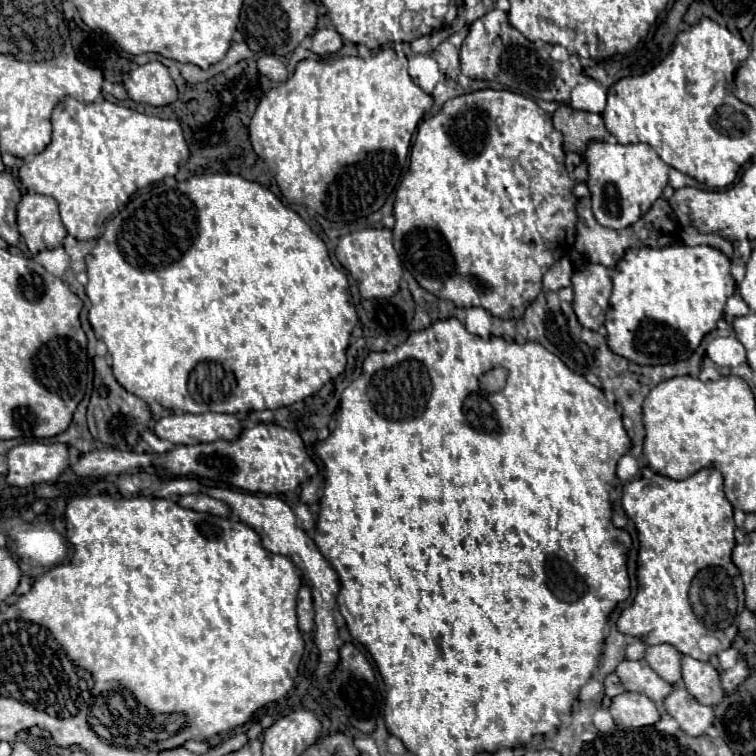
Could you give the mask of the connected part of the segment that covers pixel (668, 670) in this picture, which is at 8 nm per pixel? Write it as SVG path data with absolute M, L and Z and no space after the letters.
M652 645L646 649L646 657L648 665L668 683L676 683L682 677L682 653L672 647L672 645Z

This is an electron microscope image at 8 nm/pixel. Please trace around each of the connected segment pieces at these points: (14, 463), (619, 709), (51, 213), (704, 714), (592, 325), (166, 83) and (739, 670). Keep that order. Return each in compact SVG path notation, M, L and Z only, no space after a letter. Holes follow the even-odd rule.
M22 443L18 447L12 447L8 451L8 473L6 473L6 481L8 485L16 485L16 487L30 487L36 483L54 483L60 473L68 467L68 447L62 443Z
M622 693L614 697L610 705L610 713L614 721L624 729L654 725L660 719L654 701L650 701L642 693Z
M22 195L18 203L18 231L30 253L62 247L66 237L58 203L46 195Z
M674 687L674 691L664 699L664 707L678 721L680 729L692 737L706 735L706 729L714 723L712 707L696 703L696 699L680 687Z
M588 263L584 265L584 269L574 271L572 287L574 287L572 305L580 325L596 331L604 323L608 299L612 293L610 269ZM600 315L602 315L602 321L600 321Z
M150 61L142 67L136 67L124 77L124 87L130 99L138 103L148 103L154 107L164 107L176 101L178 91L168 73L168 69L160 61Z
M744 655L738 657L738 663L734 669L728 669L728 671L722 671L722 687L726 693L732 693L740 683L744 683L744 679L748 679L750 675L750 669L748 669L748 661Z

